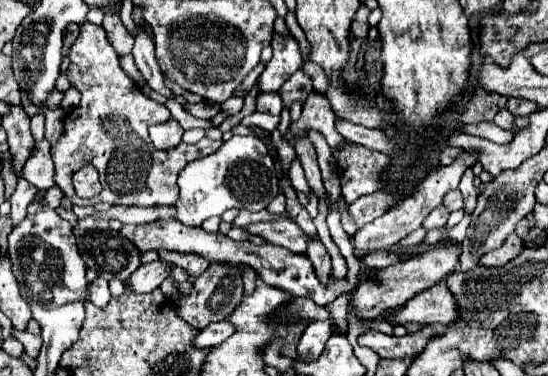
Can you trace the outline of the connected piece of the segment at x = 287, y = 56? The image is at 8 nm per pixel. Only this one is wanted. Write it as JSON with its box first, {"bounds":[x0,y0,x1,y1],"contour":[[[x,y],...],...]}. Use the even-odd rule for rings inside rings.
{"bounds":[256,31,302,93],"contour":[[[274,31],[270,46],[272,59],[256,81],[258,93],[274,93],[282,87],[282,83],[302,67],[302,55],[294,37],[282,37]]]}

